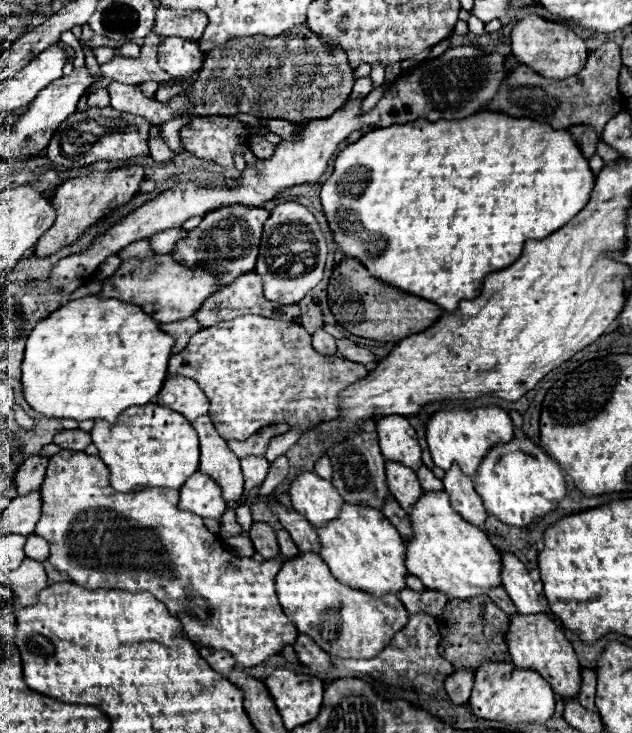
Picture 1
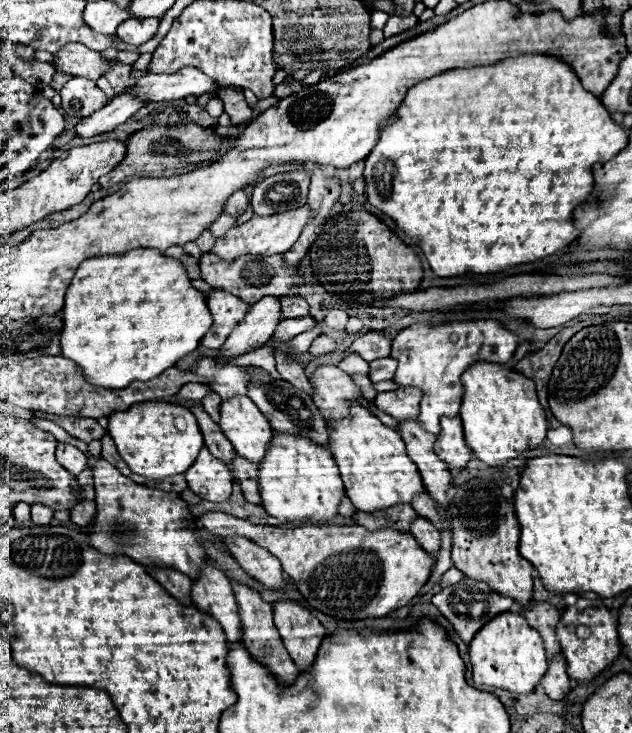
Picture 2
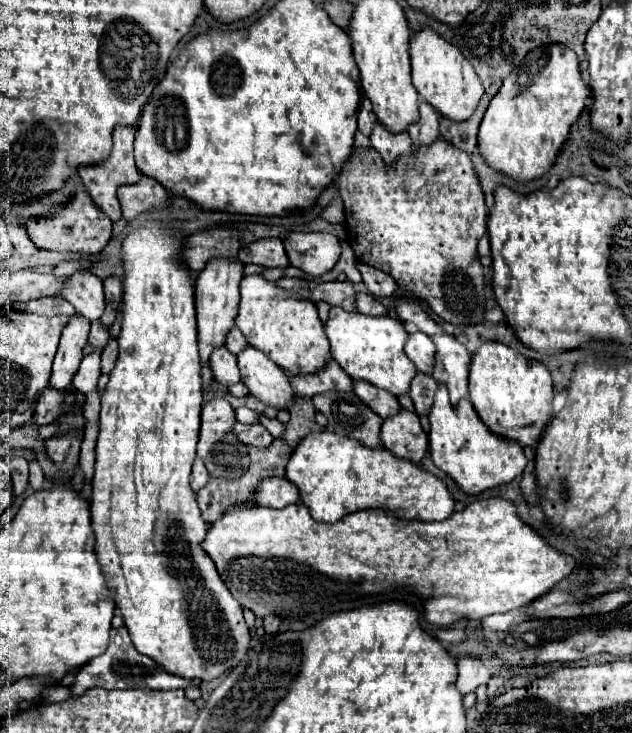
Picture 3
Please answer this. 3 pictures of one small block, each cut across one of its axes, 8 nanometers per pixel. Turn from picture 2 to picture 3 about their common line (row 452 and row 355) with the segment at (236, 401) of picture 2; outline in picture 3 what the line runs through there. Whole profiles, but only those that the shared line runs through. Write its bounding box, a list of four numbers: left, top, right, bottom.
[238,346,296,410]

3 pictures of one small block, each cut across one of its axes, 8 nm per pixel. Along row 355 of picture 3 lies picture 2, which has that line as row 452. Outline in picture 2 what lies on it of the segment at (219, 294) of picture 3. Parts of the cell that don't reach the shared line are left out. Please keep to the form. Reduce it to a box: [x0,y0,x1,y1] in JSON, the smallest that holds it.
[184,448,232,502]

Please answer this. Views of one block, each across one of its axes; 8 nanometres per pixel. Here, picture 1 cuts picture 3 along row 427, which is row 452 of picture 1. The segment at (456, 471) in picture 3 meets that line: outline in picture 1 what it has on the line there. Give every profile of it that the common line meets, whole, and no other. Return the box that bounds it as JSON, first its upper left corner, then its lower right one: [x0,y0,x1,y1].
[426,406,514,476]

